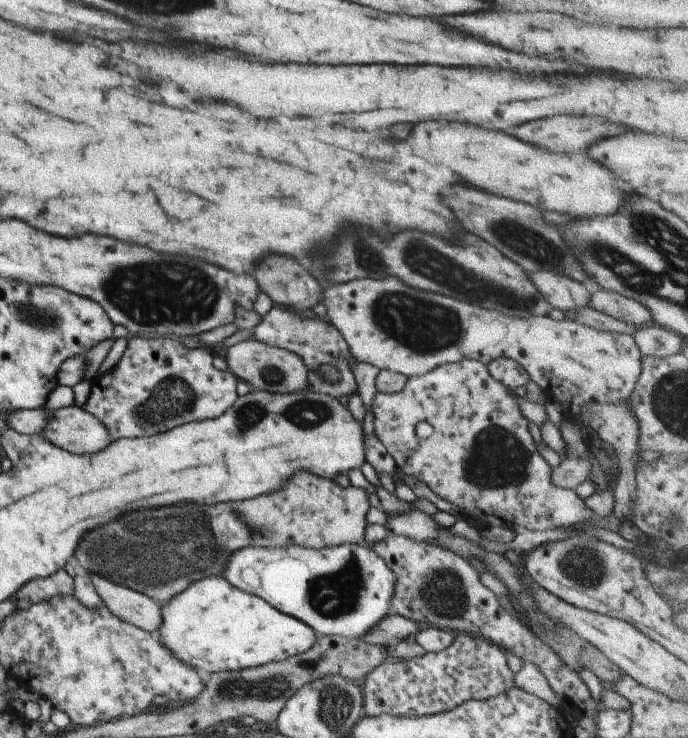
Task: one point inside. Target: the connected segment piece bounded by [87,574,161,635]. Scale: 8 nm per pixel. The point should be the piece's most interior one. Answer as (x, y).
(132, 607)

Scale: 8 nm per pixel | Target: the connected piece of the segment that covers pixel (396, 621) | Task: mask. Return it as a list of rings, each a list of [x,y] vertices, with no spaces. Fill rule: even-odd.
[[[385,614],[367,634],[361,636],[361,640],[374,645],[389,646],[395,644],[399,640],[409,638],[411,634],[415,634],[417,630],[417,622],[409,620],[399,614]]]

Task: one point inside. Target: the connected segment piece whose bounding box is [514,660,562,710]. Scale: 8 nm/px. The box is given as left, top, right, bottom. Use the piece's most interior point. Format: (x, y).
(528, 678)

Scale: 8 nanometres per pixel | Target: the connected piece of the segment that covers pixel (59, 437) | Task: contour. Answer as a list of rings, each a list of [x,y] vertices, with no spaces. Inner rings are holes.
[[[71,405],[59,410],[40,409],[47,414],[49,420],[37,436],[65,452],[95,454],[111,442],[105,426],[82,407]]]

